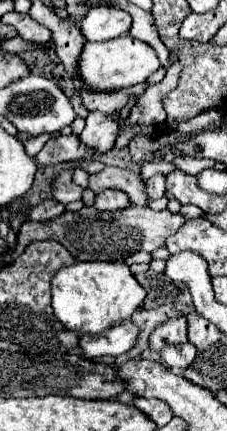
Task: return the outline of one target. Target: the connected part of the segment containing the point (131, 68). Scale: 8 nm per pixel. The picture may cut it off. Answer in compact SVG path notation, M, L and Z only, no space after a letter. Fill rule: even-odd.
M123 35L117 39L109 39L105 43L85 43L79 53L77 77L81 79L81 83L87 91L113 93L113 91L143 83L153 71L159 69L159 65L161 63L159 63L155 51L147 43L133 39L131 35Z

